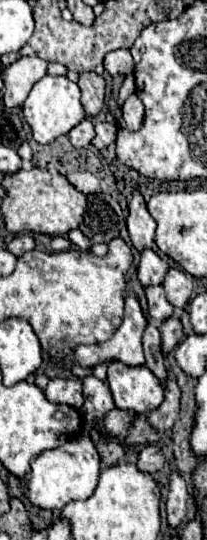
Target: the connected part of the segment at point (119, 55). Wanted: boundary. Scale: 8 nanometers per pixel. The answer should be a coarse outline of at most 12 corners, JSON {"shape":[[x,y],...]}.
{"shape":[[128,49],[110,51],[104,69],[114,77],[130,75],[134,61]]}

